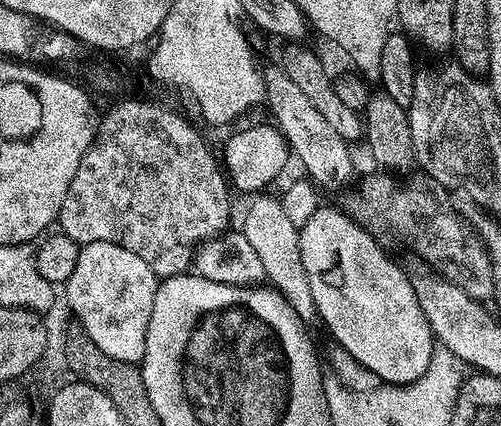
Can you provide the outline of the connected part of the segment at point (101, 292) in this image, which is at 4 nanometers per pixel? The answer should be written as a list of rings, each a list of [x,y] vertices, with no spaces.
[[[88,243],[79,248],[76,268],[64,284],[64,290],[75,319],[82,324],[79,325],[81,332],[86,333],[104,355],[138,365],[144,355],[159,284],[160,278],[140,255],[132,255],[132,251],[124,251],[124,247],[116,243]]]

